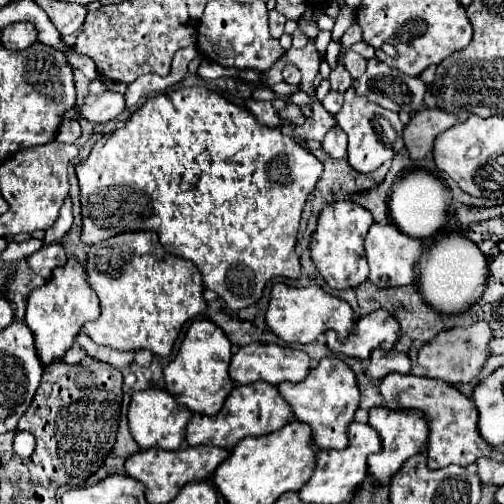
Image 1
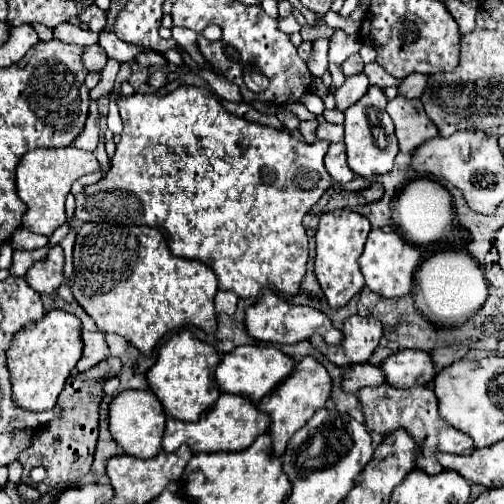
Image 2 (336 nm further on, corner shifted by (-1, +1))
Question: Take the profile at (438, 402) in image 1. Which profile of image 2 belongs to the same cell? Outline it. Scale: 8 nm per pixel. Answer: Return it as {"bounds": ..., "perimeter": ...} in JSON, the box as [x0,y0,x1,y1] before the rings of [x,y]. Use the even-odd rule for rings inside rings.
{"bounds":[359,383,463,475],"perimeter":[[[387,383],[379,385],[379,387],[363,387],[359,391],[359,403],[363,409],[363,417],[365,417],[365,427],[369,431],[375,431],[379,435],[387,435],[397,431],[397,427],[405,429],[417,443],[417,451],[421,455],[417,455],[417,467],[429,475],[441,473],[443,467],[437,461],[435,453],[443,451],[443,453],[463,453],[463,433],[453,429],[439,413],[437,413],[437,397],[433,393],[433,389],[417,385],[411,389],[395,389]]]}

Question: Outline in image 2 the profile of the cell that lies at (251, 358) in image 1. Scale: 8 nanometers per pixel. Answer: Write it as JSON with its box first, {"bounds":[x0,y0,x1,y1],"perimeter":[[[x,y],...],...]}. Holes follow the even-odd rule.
{"bounds":[215,345,295,401],"perimeter":[[[243,345],[233,349],[231,353],[225,353],[221,363],[215,369],[215,381],[221,393],[233,393],[247,397],[251,401],[259,401],[265,397],[265,393],[273,391],[289,373],[293,371],[295,361],[287,357],[277,347],[255,347],[255,345]]]}

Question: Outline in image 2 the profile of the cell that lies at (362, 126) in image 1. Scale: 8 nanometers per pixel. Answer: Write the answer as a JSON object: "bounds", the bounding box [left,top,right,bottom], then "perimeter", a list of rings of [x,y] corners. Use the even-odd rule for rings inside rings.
{"bounds":[345,87,399,177],"perimeter":[[[369,87],[369,91],[345,111],[345,145],[347,145],[347,163],[351,171],[359,177],[375,177],[389,173],[393,159],[399,153],[397,137],[393,131],[393,121],[385,111],[387,97],[379,87]]]}

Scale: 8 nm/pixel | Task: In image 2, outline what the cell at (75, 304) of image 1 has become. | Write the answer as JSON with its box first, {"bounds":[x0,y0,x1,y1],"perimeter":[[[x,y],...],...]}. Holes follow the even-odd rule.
{"bounds":[7,309,83,411],"perimeter":[[[53,309],[39,323],[33,323],[13,339],[7,351],[7,369],[13,403],[25,411],[49,411],[55,407],[59,393],[83,353],[79,317]]]}

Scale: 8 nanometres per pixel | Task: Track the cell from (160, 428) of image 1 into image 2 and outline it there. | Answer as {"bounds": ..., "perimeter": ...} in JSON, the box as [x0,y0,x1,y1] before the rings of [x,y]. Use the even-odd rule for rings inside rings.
{"bounds":[109,389,165,459],"perimeter":[[[127,389],[121,391],[111,403],[109,403],[109,431],[115,443],[133,457],[149,459],[161,451],[161,437],[165,429],[165,411],[161,401],[151,391],[137,391]]]}

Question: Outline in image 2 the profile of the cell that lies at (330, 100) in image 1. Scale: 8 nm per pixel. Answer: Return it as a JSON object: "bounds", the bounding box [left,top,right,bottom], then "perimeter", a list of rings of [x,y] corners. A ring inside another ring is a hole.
{"bounds":[329,29,361,87],"perimeter":[[[341,29],[335,31],[335,35],[331,37],[331,43],[329,43],[329,71],[333,75],[333,85],[339,87],[343,81],[345,81],[345,75],[341,73],[341,63],[357,53],[361,49],[361,39],[359,37],[351,37],[351,35],[345,35]]]}

